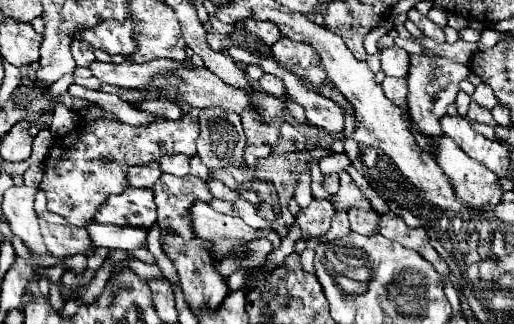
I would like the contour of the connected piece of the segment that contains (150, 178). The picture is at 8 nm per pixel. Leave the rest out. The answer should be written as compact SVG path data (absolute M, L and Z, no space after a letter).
M156 162L128 168L128 186L152 188L156 184L156 180L160 178L160 174L162 174L162 170L160 170L160 166Z

